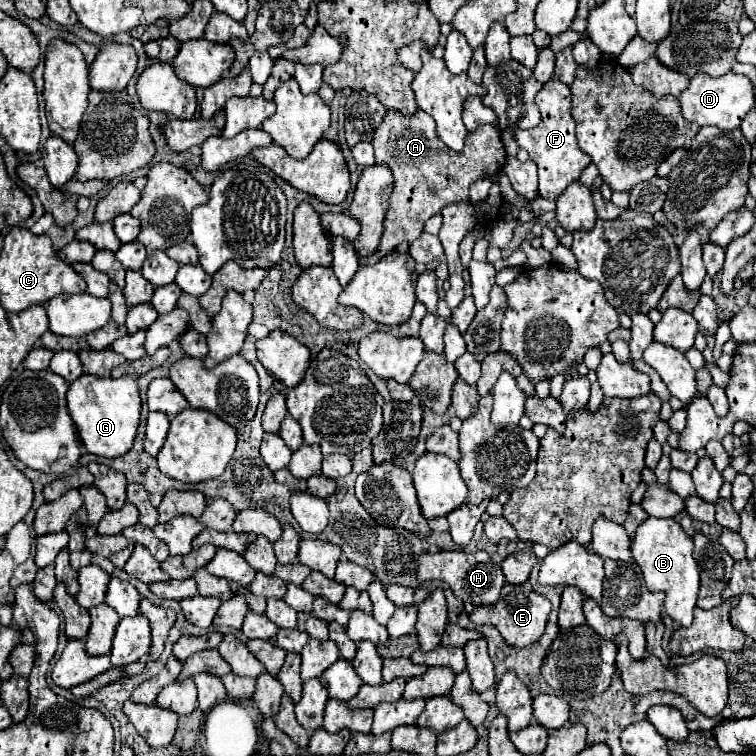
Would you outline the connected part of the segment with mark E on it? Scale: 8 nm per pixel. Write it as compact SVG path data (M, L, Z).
M504 584L498 602L494 602L490 606L476 606L470 612L470 620L474 624L494 624L510 646L522 648L522 646L536 642L544 634L548 614L550 614L550 600L548 598L540 596L534 590L526 592L526 588L522 584Z

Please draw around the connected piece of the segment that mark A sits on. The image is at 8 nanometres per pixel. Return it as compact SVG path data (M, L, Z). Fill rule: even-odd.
M388 110L382 124L374 132L372 146L376 152L376 162L390 166L394 174L394 190L390 196L390 210L384 220L380 248L372 258L364 258L364 264L376 262L404 240L416 240L428 218L440 214L446 204L468 200L468 190L476 180L492 178L506 164L506 150L496 126L480 124L476 130L468 132L464 150L454 152L438 138L432 116L422 110L416 110L412 116Z

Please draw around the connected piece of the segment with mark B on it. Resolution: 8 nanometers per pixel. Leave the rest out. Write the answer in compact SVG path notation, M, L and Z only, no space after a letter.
M646 518L634 538L632 538L632 556L644 574L644 582L650 592L666 592L664 608L668 616L680 626L692 624L692 610L698 598L698 564L692 556L694 542L674 518Z

